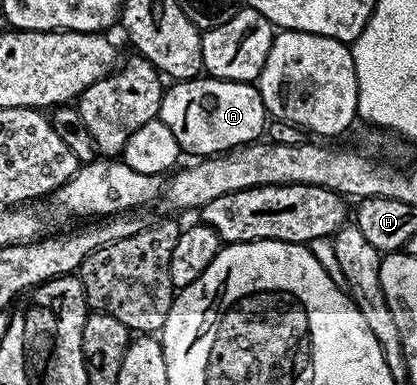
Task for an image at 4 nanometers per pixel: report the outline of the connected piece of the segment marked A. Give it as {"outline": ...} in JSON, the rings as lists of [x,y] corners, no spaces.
{"outline":[[[201,76],[176,80],[171,85],[162,96],[158,120],[174,132],[174,140],[185,155],[215,156],[249,145],[265,133],[270,115],[253,83]]]}

